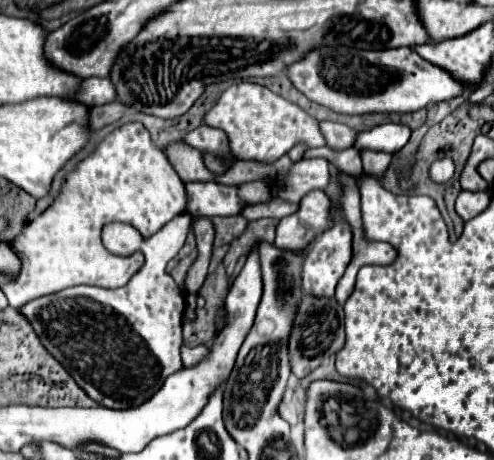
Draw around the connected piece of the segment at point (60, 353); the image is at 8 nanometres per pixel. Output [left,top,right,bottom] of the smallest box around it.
[18,213,192,409]

